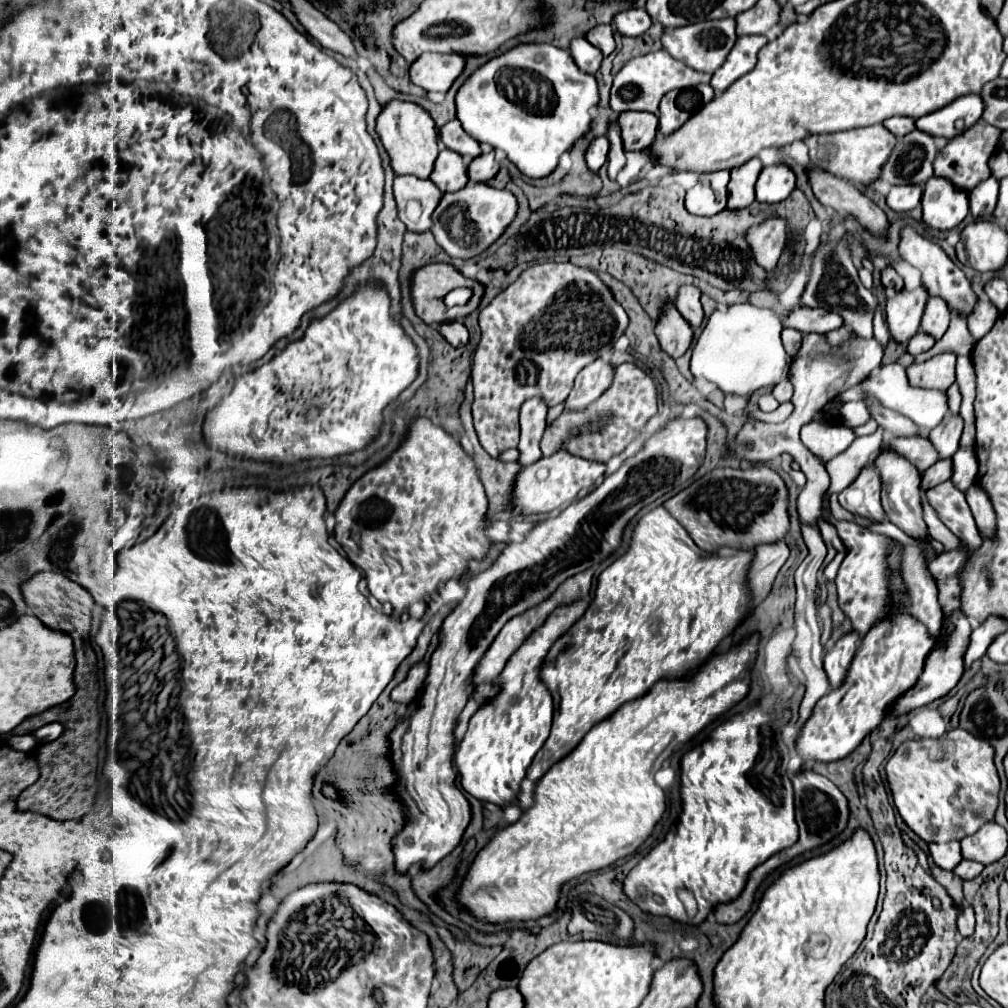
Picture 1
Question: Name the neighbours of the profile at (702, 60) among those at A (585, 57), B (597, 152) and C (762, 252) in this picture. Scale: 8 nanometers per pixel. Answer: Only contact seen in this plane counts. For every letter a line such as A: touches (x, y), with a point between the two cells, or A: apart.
A: apart
B: apart
C: apart

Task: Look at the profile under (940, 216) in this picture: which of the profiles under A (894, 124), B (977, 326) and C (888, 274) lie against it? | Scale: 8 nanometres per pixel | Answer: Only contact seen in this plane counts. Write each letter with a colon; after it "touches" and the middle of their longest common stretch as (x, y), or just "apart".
A: apart
B: apart
C: apart

